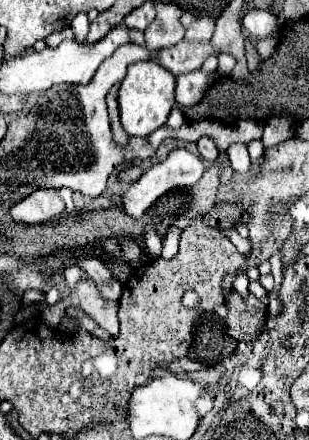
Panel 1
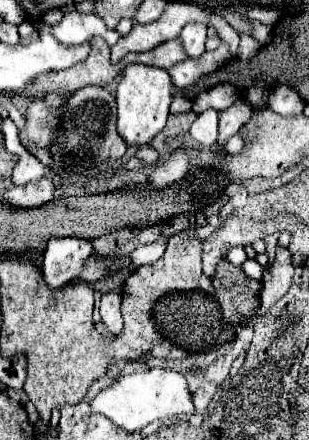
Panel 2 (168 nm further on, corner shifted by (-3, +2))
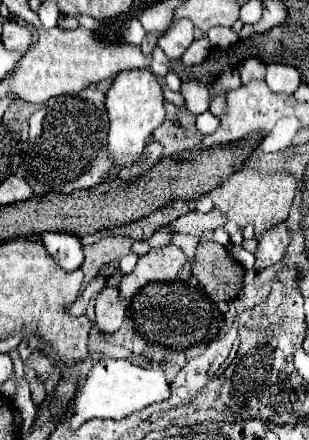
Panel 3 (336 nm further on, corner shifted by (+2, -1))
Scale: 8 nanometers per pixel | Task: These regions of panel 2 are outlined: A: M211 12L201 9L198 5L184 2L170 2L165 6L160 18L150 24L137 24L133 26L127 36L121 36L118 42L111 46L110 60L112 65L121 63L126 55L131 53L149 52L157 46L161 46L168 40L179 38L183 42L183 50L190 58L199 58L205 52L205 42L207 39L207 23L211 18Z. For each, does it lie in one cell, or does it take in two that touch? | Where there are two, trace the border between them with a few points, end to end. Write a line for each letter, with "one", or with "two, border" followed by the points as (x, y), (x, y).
A: two, border (206, 24), (202, 22), (189, 22), (180, 31), (179, 37)

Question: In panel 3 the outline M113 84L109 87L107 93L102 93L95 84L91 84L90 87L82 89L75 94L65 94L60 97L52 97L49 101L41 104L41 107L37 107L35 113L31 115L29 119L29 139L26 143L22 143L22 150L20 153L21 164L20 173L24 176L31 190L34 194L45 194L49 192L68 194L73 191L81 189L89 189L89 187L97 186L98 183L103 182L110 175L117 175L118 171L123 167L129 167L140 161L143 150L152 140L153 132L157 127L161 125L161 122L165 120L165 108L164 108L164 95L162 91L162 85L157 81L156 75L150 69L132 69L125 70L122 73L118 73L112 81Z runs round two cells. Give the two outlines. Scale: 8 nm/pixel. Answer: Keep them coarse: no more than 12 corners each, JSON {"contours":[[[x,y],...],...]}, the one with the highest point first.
{"contours":[[[150,69],[118,73],[105,95],[112,175],[140,161],[165,120]],[[105,93],[52,97],[29,119],[20,173],[34,194],[112,175]]]}

